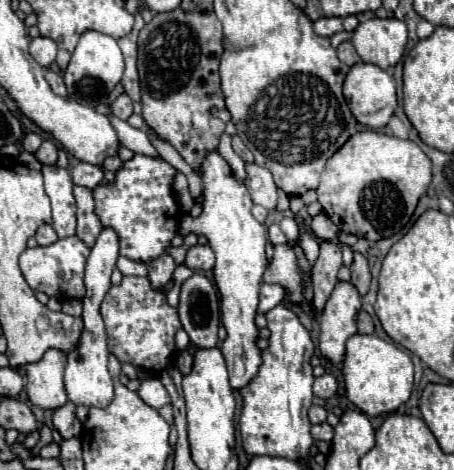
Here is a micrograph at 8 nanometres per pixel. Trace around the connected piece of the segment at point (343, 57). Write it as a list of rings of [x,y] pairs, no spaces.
[[[343,42],[339,48],[337,48],[337,54],[339,54],[339,60],[343,62],[343,64],[347,64],[347,66],[353,66],[353,64],[357,64],[361,58],[357,56],[357,52],[355,52],[355,48],[353,48],[353,44],[351,42]]]

